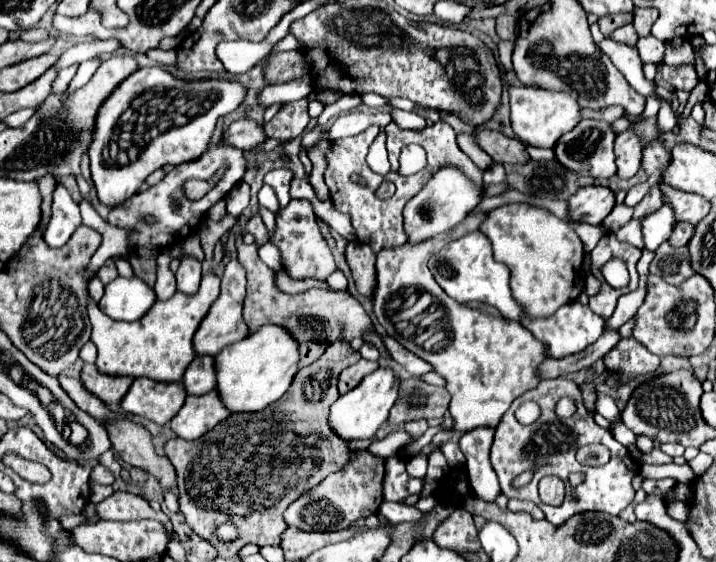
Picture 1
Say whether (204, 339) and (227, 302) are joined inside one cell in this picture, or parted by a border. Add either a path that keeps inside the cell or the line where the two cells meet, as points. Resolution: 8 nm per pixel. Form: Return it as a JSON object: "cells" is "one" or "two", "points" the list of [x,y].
{"cells":"one","points":[[207,340]]}

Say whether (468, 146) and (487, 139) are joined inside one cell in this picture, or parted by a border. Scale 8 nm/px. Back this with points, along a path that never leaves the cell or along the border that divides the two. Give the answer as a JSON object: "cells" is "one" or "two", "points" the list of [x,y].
{"cells":"two","points":[[472,134],[472,139],[475,139],[475,142],[496,163]]}

